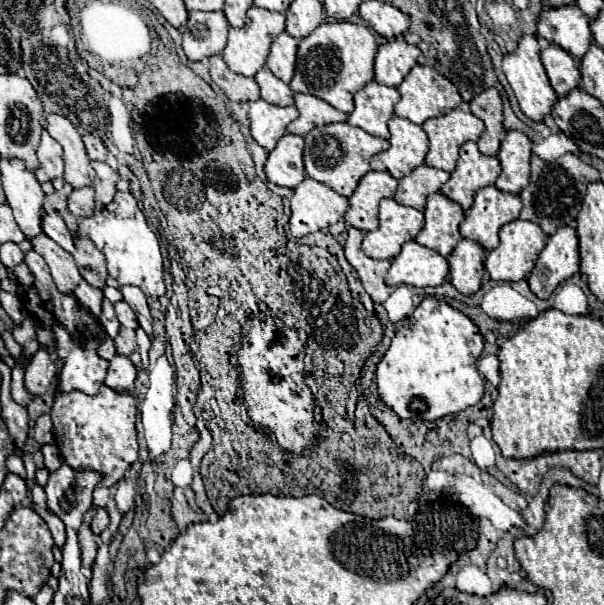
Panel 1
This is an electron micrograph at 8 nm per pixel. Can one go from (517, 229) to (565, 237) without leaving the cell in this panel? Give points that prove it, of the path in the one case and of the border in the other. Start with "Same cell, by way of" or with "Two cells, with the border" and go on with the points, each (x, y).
Two cells, with the border (527, 279), (527, 277), (530, 275), (530, 272), (532, 272), (534, 266), (536, 265), (538, 254), (546, 245), (546, 240), (548, 239), (548, 236)

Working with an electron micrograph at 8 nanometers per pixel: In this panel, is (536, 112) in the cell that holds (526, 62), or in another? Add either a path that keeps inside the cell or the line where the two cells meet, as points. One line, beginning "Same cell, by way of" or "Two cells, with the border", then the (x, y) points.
Same cell, by way of (530, 87)

